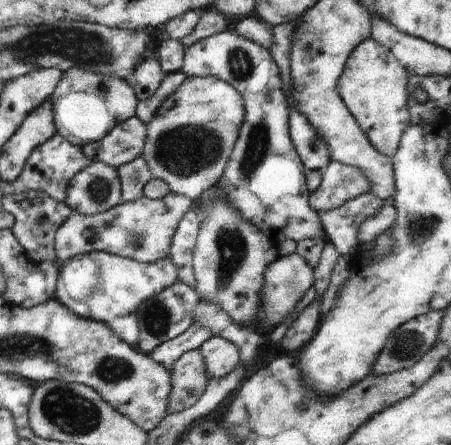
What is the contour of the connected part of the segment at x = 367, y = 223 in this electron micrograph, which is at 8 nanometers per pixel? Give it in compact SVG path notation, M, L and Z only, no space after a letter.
M389 198L383 201L383 205L378 212L372 216L365 218L358 227L357 239L359 244L368 244L374 242L376 236L384 234L386 230L390 230L396 222L397 210L394 206L394 199Z

